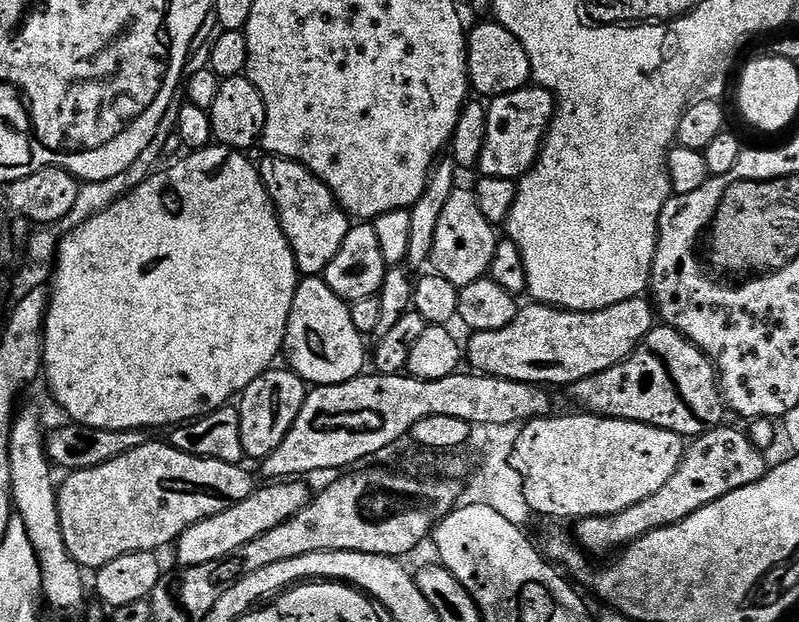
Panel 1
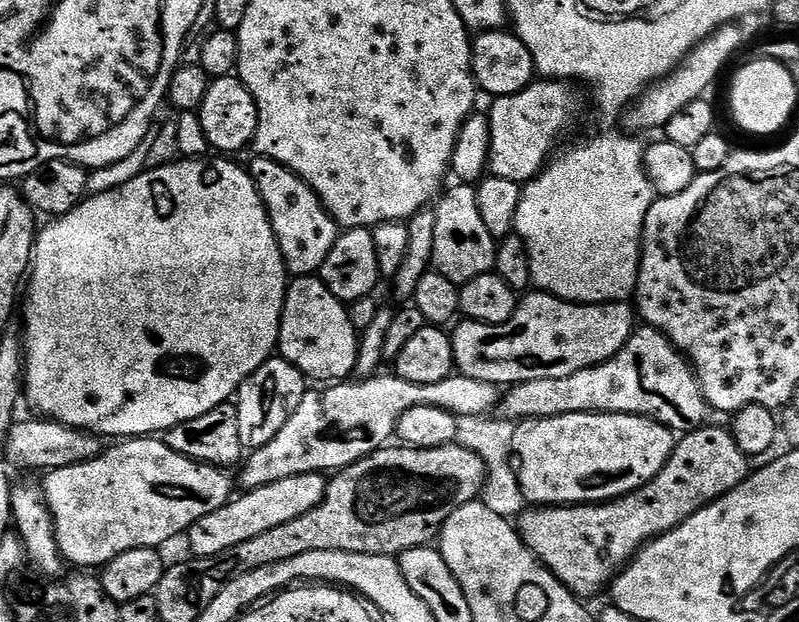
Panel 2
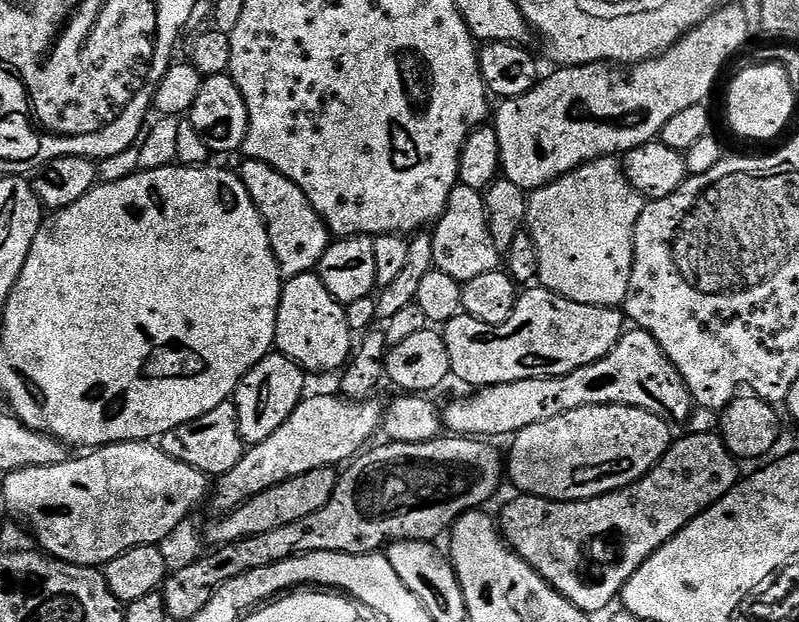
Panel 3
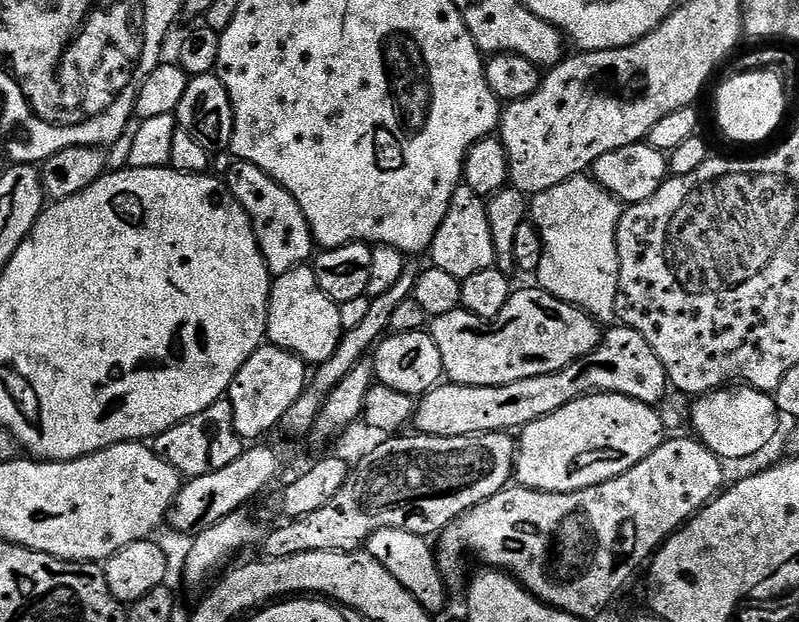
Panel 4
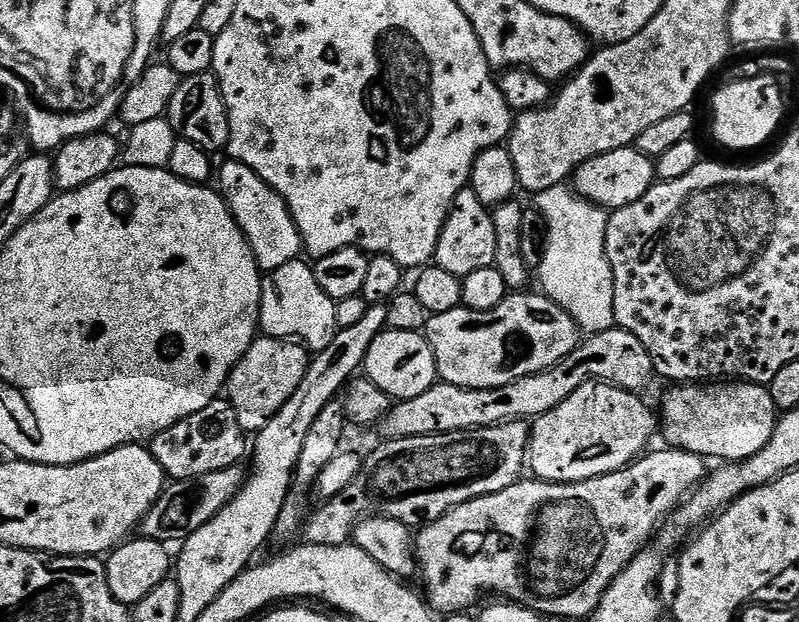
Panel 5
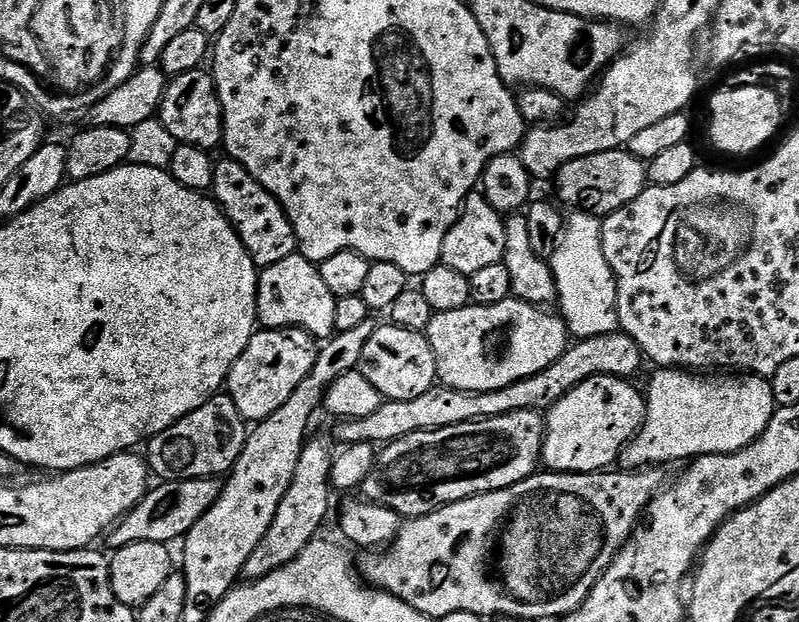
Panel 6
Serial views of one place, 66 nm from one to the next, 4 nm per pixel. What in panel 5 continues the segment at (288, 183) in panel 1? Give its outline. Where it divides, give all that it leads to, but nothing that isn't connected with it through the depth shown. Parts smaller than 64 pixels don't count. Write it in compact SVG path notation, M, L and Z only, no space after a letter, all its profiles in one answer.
M231 158L225 161L218 168L218 191L244 229L244 237L248 239L261 273L273 272L278 266L286 266L286 262L301 259L304 239L284 199L250 166Z

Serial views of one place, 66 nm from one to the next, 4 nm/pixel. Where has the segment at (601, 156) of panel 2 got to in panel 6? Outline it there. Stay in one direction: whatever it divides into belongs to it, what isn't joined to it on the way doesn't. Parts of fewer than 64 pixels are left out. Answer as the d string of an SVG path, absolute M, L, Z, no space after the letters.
M576 210L571 215L567 217L560 245L550 261L556 283L556 300L560 304L558 312L576 340L608 336L617 331L620 319L615 312L616 276L602 250L602 224L591 212Z

